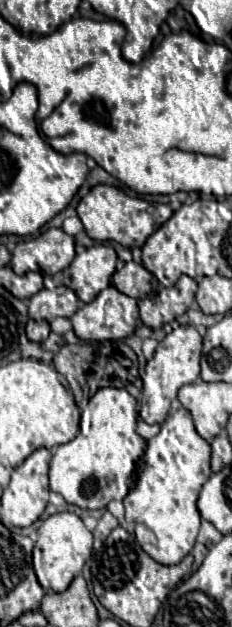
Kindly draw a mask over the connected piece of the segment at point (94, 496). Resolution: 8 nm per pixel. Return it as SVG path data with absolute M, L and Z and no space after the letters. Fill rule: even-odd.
M98 390L81 413L78 436L58 446L50 460L50 490L60 492L66 502L90 510L106 508L110 500L122 500L132 486L132 472L146 446L146 440L136 434L136 418L136 398L126 390Z

